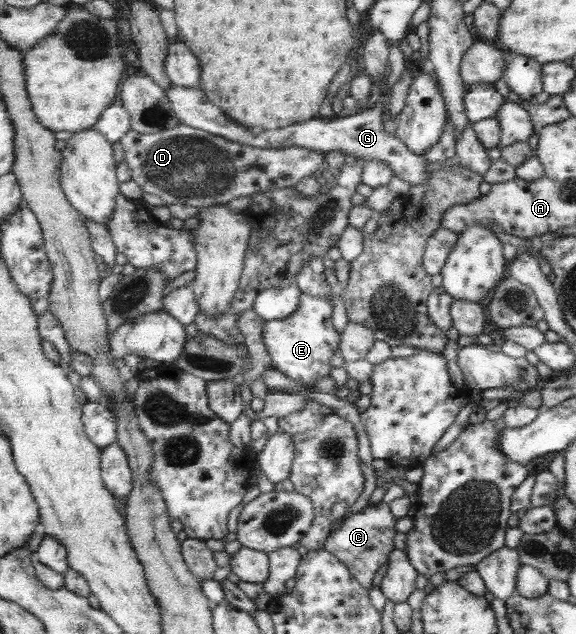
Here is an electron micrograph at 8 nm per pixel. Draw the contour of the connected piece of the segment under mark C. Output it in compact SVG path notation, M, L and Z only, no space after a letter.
M391 503L369 504L362 511L345 518L329 537L325 548L347 563L359 582L373 589L379 570L390 562L391 555L396 549L395 536L399 534L397 520L398 516L393 513Z

